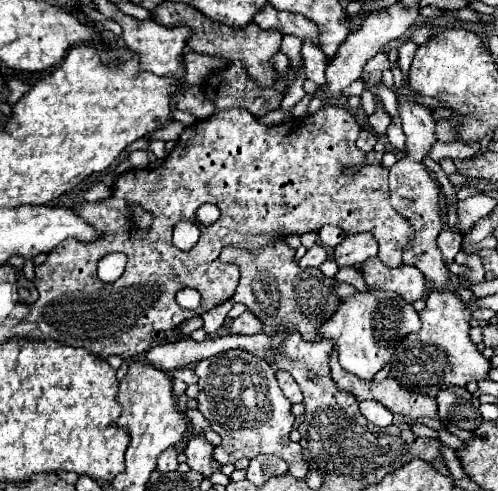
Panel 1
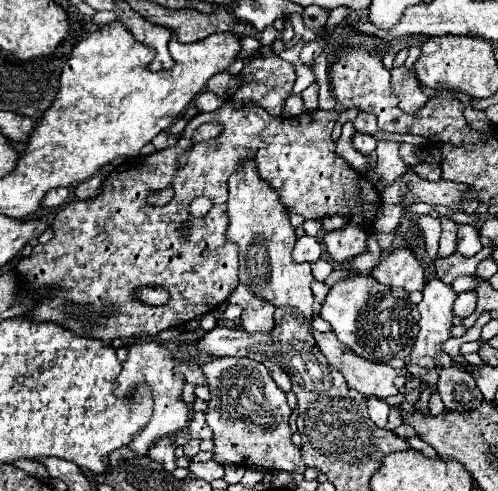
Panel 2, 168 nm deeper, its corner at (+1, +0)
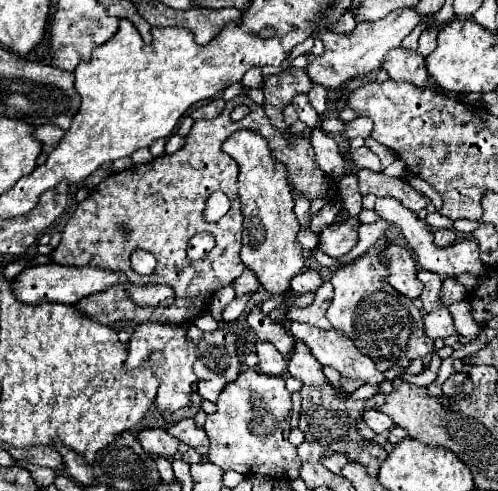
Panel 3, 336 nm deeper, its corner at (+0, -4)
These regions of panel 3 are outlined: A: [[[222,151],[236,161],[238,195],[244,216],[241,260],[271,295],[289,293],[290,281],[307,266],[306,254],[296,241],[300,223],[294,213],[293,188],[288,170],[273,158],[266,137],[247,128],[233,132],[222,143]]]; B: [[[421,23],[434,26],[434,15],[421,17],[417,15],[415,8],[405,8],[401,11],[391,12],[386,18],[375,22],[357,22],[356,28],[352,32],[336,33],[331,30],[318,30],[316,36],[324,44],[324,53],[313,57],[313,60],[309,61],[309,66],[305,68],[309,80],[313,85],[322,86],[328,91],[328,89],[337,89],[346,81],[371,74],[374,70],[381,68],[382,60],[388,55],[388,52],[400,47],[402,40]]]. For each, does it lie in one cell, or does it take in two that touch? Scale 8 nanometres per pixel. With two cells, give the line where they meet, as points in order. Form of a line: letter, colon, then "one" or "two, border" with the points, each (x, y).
A: one
B: one

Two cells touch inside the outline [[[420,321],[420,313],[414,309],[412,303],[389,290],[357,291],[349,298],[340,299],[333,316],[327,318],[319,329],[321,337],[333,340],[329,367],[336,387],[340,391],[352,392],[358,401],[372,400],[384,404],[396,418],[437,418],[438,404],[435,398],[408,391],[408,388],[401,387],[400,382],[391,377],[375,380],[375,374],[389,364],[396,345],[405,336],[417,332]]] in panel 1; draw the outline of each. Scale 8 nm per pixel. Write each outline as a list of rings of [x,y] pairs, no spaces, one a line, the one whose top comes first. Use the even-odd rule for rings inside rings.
[[[369,289],[366,292],[357,291],[349,298],[340,299],[339,307],[336,307],[333,316],[327,318],[320,326],[319,333],[321,337],[333,340],[333,349],[337,351],[337,357],[341,368],[350,374],[359,376],[360,379],[375,379],[375,374],[384,369],[392,359],[396,345],[405,338],[417,332],[420,327],[420,313],[418,313],[412,303],[406,302],[402,296],[395,292],[383,289]]]
[[[335,349],[330,353],[329,367],[336,387],[338,387],[340,391],[352,392],[353,396],[356,396],[358,401],[372,400],[380,402],[380,404],[384,404],[390,412],[393,412],[396,418],[400,416],[407,417],[407,419],[410,420],[437,418],[438,404],[435,398],[408,391],[408,388],[401,387],[400,382],[391,377],[384,377],[381,381],[376,381],[375,379],[360,379],[359,376],[350,374],[350,372],[341,368]]]

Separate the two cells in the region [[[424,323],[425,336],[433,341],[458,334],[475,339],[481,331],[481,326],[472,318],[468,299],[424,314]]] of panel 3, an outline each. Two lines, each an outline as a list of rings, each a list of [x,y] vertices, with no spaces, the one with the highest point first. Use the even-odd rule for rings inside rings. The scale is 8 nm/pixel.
[[[468,299],[450,305],[449,309],[453,316],[456,331],[466,338],[477,338],[480,334],[481,326],[472,318]]]
[[[449,307],[437,308],[428,314],[424,314],[424,323],[425,336],[433,341],[436,338],[448,338],[459,334],[454,327],[454,320]]]

